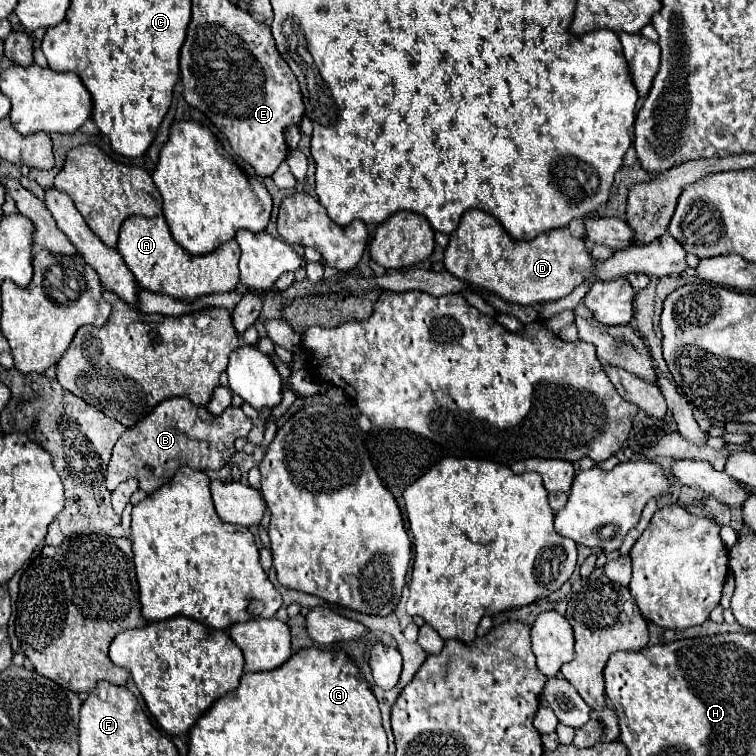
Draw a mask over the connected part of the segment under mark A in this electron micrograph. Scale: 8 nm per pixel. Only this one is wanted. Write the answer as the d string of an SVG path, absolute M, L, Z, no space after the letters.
M129 217L121 225L117 251L125 259L125 265L135 275L137 283L143 289L149 289L153 293L165 293L175 299L187 299L193 301L201 295L211 293L227 293L233 291L239 283L239 245L231 239L215 249L215 253L191 257L181 245L173 241L169 235L169 227L165 223L165 217Z

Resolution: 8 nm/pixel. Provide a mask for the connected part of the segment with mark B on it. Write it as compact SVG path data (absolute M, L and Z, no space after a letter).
M187 397L167 399L119 437L107 469L107 489L115 491L119 483L135 477L145 493L153 493L175 475L179 465L197 471L217 471L235 455L235 439L247 437L251 427L253 423L241 407L227 407L221 417L215 419L205 407L195 407Z

